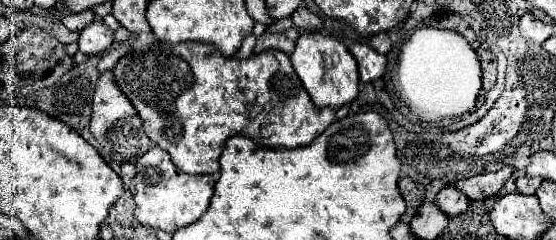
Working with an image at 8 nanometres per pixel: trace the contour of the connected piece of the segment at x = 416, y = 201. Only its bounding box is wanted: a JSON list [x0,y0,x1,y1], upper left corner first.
[399,178,425,222]

